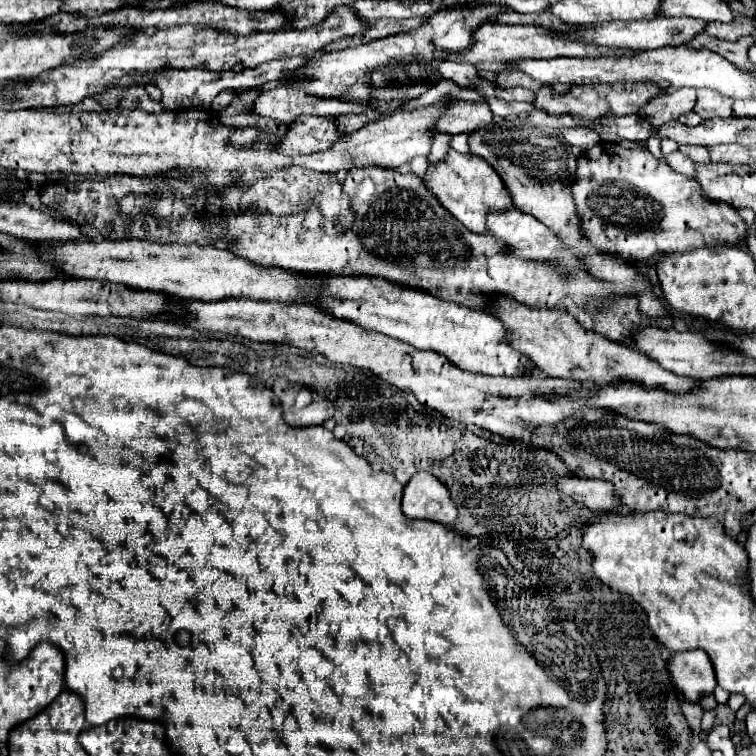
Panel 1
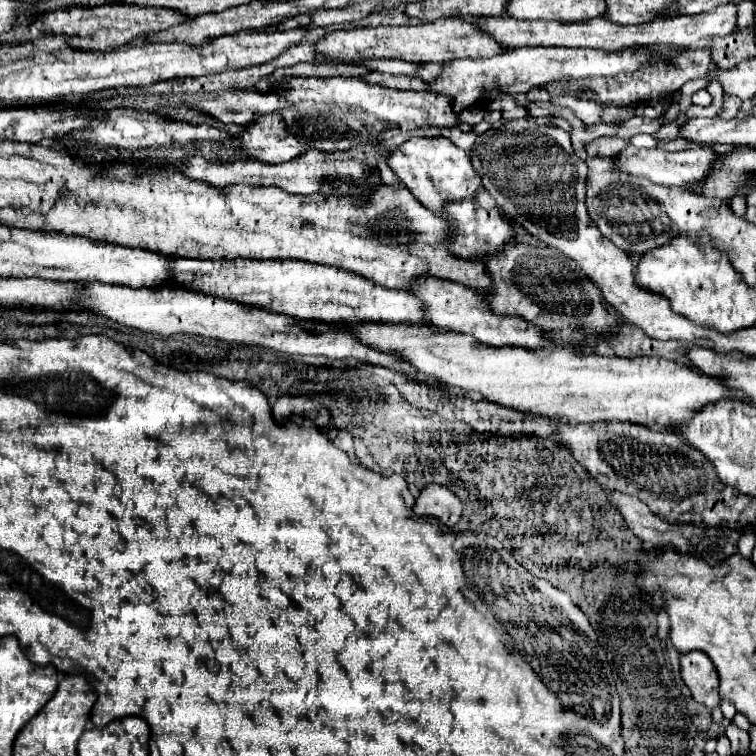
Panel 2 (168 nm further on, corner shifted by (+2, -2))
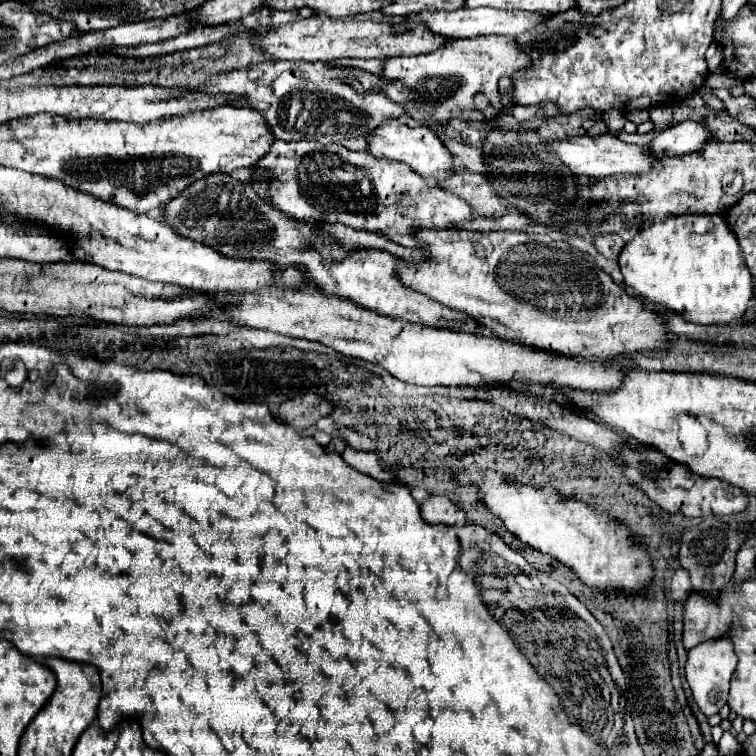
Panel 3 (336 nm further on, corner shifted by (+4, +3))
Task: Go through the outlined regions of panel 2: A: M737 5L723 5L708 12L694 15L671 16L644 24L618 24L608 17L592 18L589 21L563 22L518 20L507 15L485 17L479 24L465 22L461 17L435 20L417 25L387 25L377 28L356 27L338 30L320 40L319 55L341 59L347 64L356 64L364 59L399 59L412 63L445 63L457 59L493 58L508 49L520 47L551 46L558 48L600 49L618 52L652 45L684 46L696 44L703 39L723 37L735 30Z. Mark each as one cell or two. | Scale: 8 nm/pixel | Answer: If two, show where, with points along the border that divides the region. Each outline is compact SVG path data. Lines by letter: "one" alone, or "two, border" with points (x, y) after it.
A: two, border (478, 25), (493, 37), (508, 48)

